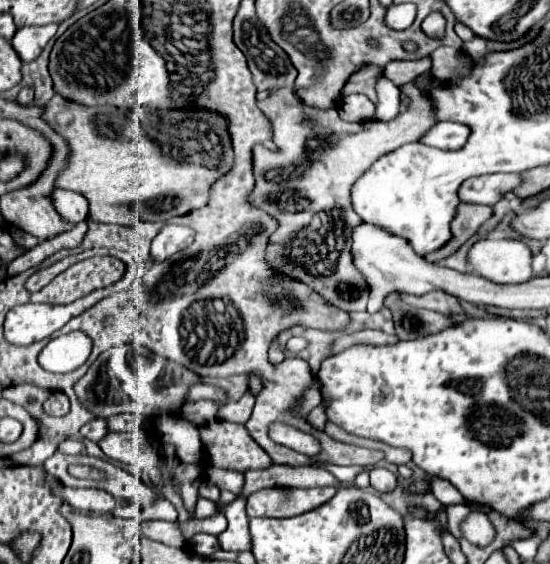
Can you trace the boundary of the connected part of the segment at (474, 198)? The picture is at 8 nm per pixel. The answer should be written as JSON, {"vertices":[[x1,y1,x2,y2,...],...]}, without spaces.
{"vertices":[[486,174,468,178,462,184,462,190,458,190,460,198,468,204,488,204,494,206,502,200,506,192,512,192,522,184,520,174]]}

